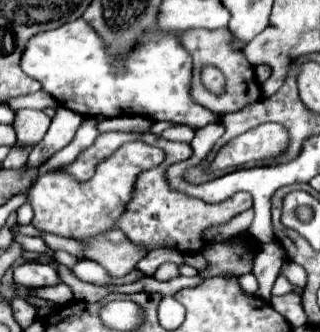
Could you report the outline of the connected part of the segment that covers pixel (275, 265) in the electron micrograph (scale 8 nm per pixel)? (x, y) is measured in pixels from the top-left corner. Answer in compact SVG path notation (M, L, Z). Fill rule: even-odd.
M268 243L262 245L260 253L254 259L252 275L258 279L258 291L256 297L260 299L270 299L270 289L280 275L280 267L286 261L286 253L282 251L280 243Z

